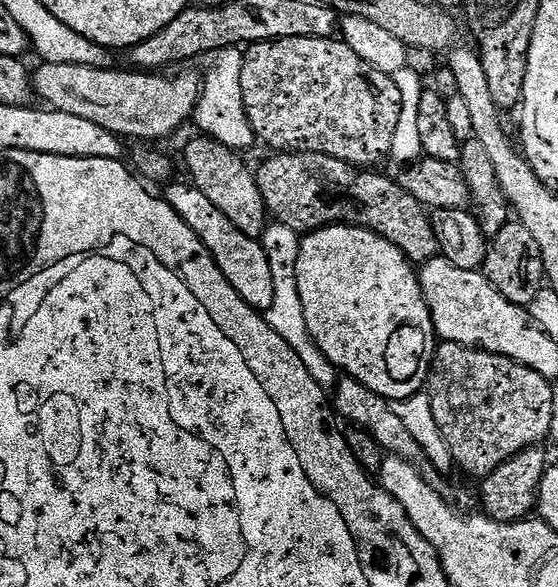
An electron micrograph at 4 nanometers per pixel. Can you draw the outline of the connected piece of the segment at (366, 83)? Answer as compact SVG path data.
M289 37L288 39L274 39L268 43L253 43L243 51L243 68L241 69L241 97L245 101L245 113L247 120L253 130L255 138L260 144L268 143L269 146L275 147L279 153L310 153L313 155L328 155L337 157L346 163L354 163L356 167L364 169L375 165L378 159L387 159L391 153L393 145L393 135L396 132L398 118L401 115L401 94L398 91L392 76L381 73L373 69L349 45L343 42L342 38L332 37L329 39L314 39L313 37Z

